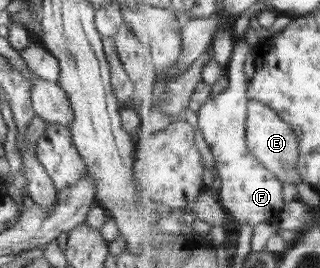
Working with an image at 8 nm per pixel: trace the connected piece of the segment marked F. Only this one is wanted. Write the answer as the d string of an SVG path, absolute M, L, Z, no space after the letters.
M236 42L227 66L227 73L231 77L231 85L225 91L207 99L207 104L201 111L197 111L198 127L201 129L205 141L212 151L215 168L221 179L221 188L217 191L219 200L232 212L240 225L271 222L278 224L284 218L288 196L283 190L284 181L271 168L267 167L252 151L248 140L248 127L251 119L250 91L252 80L247 73L247 59L249 47L244 42Z

